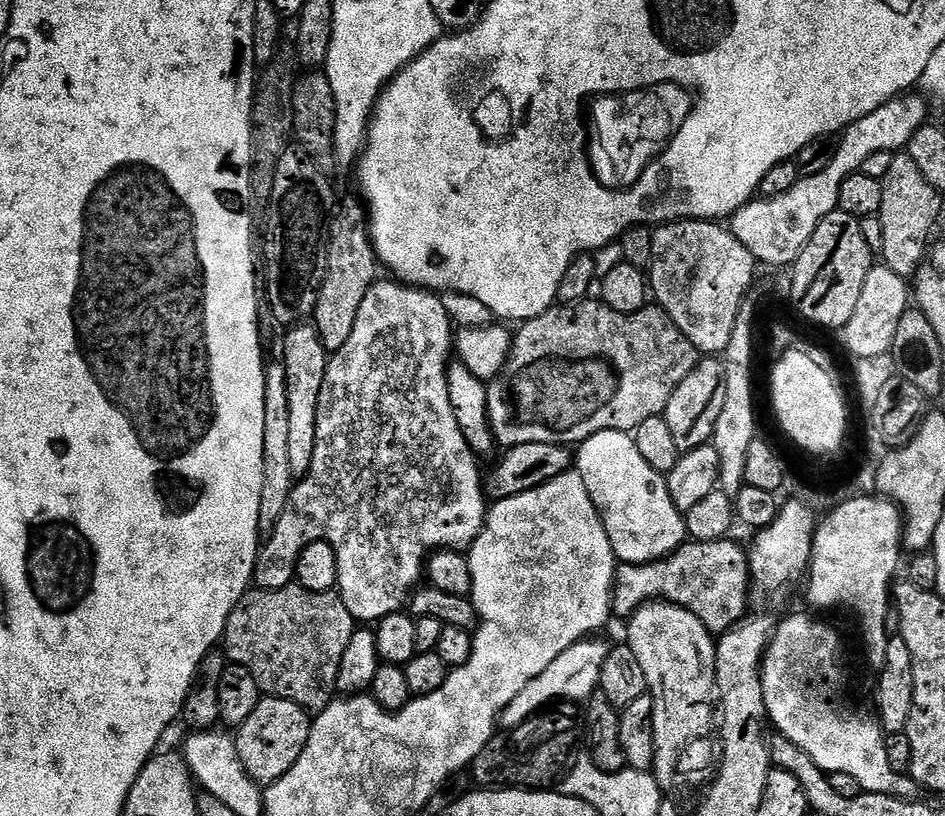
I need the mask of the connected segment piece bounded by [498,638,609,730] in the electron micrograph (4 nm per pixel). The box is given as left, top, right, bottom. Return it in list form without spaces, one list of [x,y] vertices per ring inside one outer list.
[[[585,638],[578,644],[570,645],[562,654],[558,654],[558,658],[554,658],[554,662],[550,662],[550,666],[546,666],[546,670],[542,670],[542,674],[531,680],[526,690],[522,690],[522,694],[518,694],[518,698],[514,698],[514,702],[510,702],[510,706],[504,708],[500,713],[499,727],[504,730],[516,728],[523,720],[537,715],[543,709],[540,708],[543,704],[548,704],[551,700],[560,700],[563,696],[568,700],[587,701],[600,687],[602,662],[606,662],[609,650],[607,643],[603,644],[596,639],[600,638]]]

